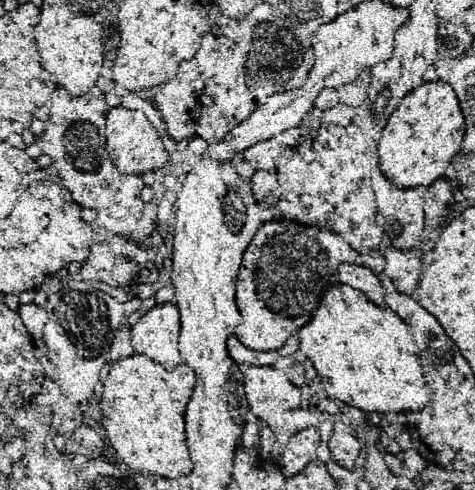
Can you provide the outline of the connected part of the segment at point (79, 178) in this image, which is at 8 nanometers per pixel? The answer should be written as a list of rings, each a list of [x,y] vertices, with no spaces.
[[[94,87],[82,97],[72,97],[64,89],[56,89],[50,101],[44,105],[48,111],[48,121],[44,123],[44,133],[40,135],[42,153],[50,159],[50,165],[58,171],[66,191],[80,209],[104,211],[106,219],[96,221],[98,227],[112,231],[114,235],[130,235],[144,211],[142,175],[124,175],[114,169],[112,159],[106,149],[106,115],[108,105],[102,93]]]

